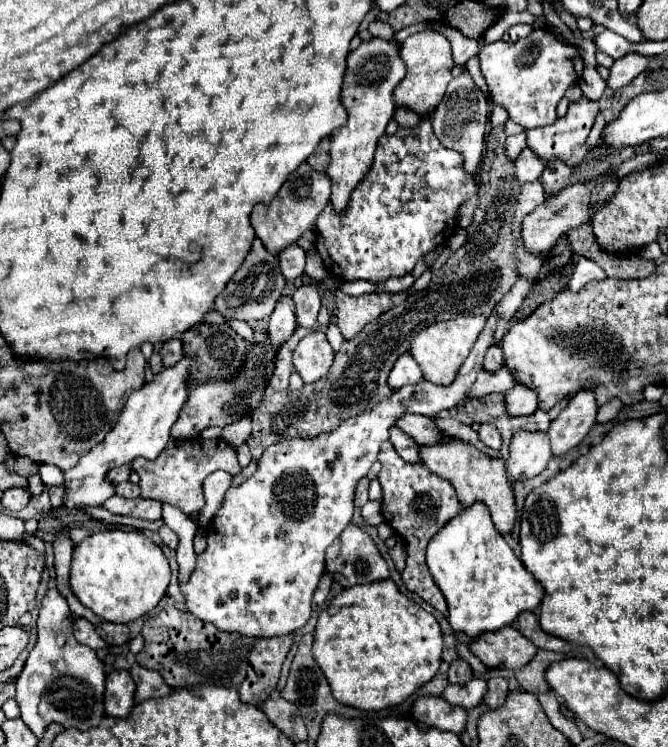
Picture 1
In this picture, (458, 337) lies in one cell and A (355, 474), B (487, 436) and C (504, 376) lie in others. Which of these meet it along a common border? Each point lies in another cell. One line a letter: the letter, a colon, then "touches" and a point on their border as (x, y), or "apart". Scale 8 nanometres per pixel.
A: touches (461, 365)
B: apart
C: apart

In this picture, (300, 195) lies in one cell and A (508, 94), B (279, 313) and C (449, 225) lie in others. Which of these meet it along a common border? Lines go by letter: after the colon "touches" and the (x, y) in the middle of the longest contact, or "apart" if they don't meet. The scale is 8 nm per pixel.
A: apart
B: apart
C: touches (319, 214)

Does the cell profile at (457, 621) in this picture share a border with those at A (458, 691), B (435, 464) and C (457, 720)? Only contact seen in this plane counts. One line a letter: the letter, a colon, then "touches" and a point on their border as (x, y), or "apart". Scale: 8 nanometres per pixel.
A: apart
B: touches (489, 512)
C: apart

